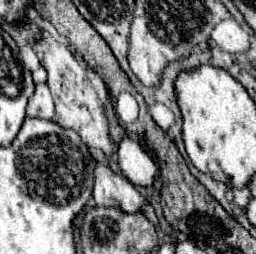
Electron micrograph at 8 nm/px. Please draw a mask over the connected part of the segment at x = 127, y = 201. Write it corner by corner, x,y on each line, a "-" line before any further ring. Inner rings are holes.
93,160
95,162
95,186
93,186
93,198
97,204
103,206
119,206
123,212
139,212
145,204
143,196
137,192
137,188
123,176
117,176
107,162

